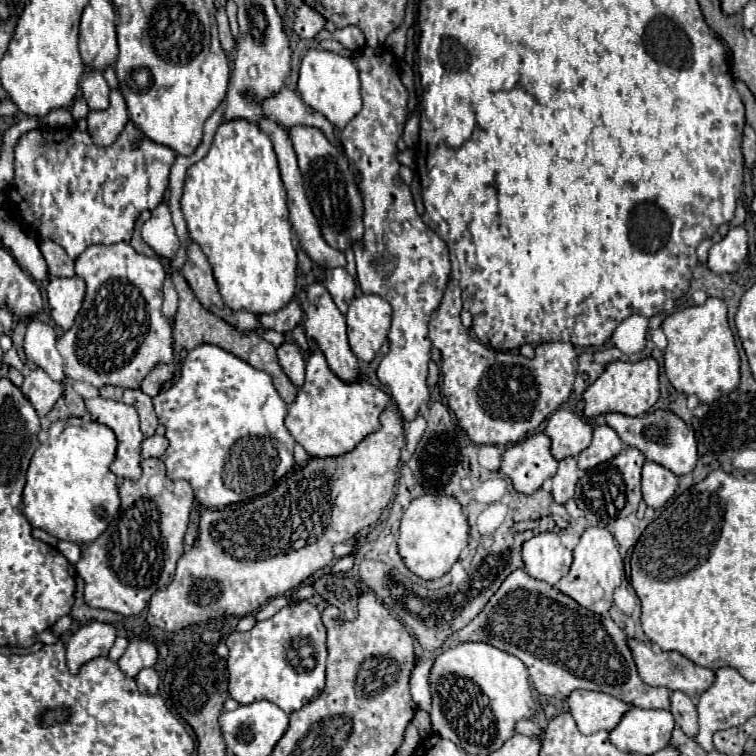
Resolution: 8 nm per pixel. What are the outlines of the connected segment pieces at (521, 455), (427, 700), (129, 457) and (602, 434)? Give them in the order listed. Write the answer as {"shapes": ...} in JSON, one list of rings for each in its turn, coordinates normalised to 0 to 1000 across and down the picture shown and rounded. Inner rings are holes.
{"shapes":[[[[710,571],[679,590],[671,590],[660,622],[679,635],[681,648],[705,653],[718,643],[724,630],[737,624],[737,608],[729,601],[726,577],[721,571]]],[[[581,857],[578,862],[573,862],[573,868],[557,873],[557,876],[549,881],[546,892],[544,892],[544,921],[546,921],[549,931],[552,931],[552,937],[565,939],[565,942],[567,942],[567,937],[570,937],[570,934],[567,934],[567,931],[570,931],[570,918],[567,918],[567,902],[565,902],[565,897],[567,897],[567,884],[570,884],[570,878],[573,878],[573,870],[575,870],[583,860],[586,860],[586,857]]],[[[134,524],[112,529],[112,537],[126,558],[144,563],[155,577],[157,590],[155,590],[155,606],[147,614],[147,624],[155,632],[184,635],[189,571],[184,569],[181,542],[163,532],[142,529]]],[[[795,561],[795,563],[790,563],[787,571],[784,571],[784,585],[782,585],[782,590],[766,601],[766,606],[763,606],[766,619],[769,619],[769,622],[787,619],[790,614],[803,611],[803,608],[808,608],[811,603],[816,603],[821,595],[824,595],[824,585],[821,585],[821,579],[816,577],[816,571],[813,571],[808,563]]]]}

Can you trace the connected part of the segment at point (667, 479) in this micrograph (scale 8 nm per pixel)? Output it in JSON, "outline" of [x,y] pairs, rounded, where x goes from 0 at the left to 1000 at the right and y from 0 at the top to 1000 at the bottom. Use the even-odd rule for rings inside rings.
{"outline":[[[853,611],[851,616],[851,661],[861,672],[874,672],[896,648],[898,632],[866,611]]]}

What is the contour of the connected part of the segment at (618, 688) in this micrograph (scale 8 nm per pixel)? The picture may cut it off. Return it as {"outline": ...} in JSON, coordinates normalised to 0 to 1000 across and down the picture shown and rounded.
{"outline":[[[681,754],[634,810],[634,815],[597,841],[599,849],[634,847],[684,868],[700,886],[713,918],[737,926],[753,923],[763,910],[800,915],[843,937],[885,937],[885,913],[856,907],[840,884],[827,836],[808,820],[766,802],[734,775]]]}

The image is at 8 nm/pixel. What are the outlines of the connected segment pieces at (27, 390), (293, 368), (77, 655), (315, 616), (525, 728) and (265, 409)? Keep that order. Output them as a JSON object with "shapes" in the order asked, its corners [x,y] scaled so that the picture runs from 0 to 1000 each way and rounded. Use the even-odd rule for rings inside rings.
{"shapes":[[[[46,487],[33,497],[28,516],[38,526],[38,532],[49,542],[49,548],[60,550],[70,540],[70,534],[81,526],[86,508],[89,508],[86,503],[73,505],[54,487]]],[[[374,452],[366,460],[366,474],[369,474],[374,492],[382,497],[382,503],[393,513],[398,513],[398,508],[403,503],[403,474],[401,474],[396,458],[388,452]]],[[[118,823],[91,844],[89,849],[89,881],[102,892],[104,881],[128,868],[142,868],[152,849],[152,828],[142,823]]],[[[406,794],[377,802],[361,817],[340,823],[329,836],[313,836],[313,833],[306,836],[303,844],[298,847],[303,857],[300,884],[303,884],[306,923],[313,926],[316,931],[332,931],[337,926],[356,926],[366,931],[372,939],[377,939],[380,944],[401,937],[430,910],[430,870],[433,870],[430,844],[433,844],[433,836],[425,823],[425,812]]],[[[687,952],[681,958],[681,968],[689,968],[689,971],[716,971],[716,963],[713,963],[713,958],[708,958],[702,952]]],[[[263,455],[258,458],[255,463],[247,466],[242,481],[239,481],[239,489],[234,492],[231,497],[231,505],[210,519],[205,526],[202,526],[202,537],[205,537],[205,545],[208,545],[208,553],[210,553],[210,561],[218,563],[221,569],[221,582],[224,582],[224,593],[218,595],[216,601],[216,611],[221,616],[221,630],[229,632],[229,635],[247,635],[258,651],[258,659],[271,669],[271,672],[298,672],[303,667],[313,667],[313,664],[327,664],[327,661],[335,661],[351,651],[356,651],[385,619],[388,619],[388,590],[390,590],[390,579],[382,574],[382,569],[377,566],[374,556],[380,550],[380,534],[374,532],[374,526],[366,521],[366,516],[361,513],[361,505],[358,505],[358,497],[345,492],[345,489],[337,489],[335,484],[329,484],[324,476],[313,474],[311,468],[284,458],[284,455]]]]}

